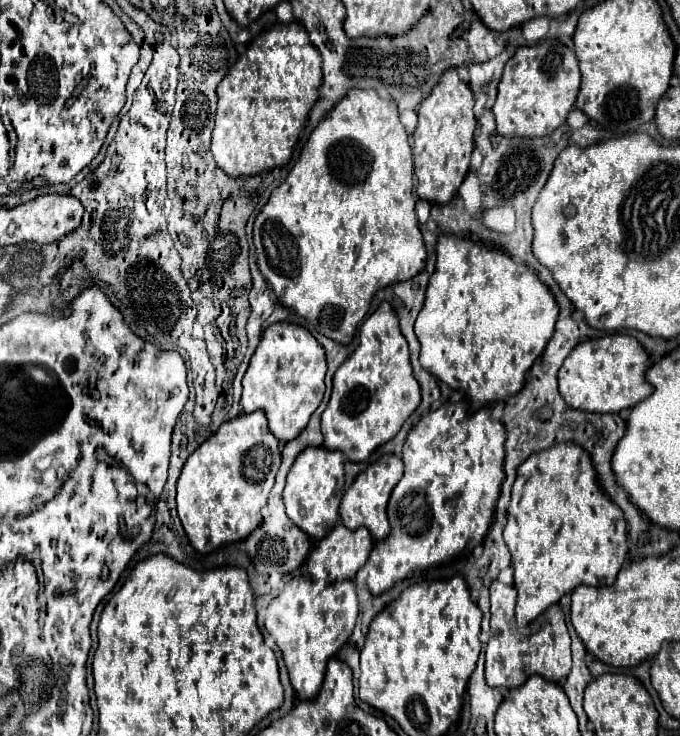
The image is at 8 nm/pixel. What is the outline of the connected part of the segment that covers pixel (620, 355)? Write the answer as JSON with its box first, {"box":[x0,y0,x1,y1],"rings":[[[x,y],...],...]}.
{"box":[559,334,653,414],"rings":[[[611,334],[581,342],[559,368],[559,392],[563,400],[577,410],[607,414],[633,408],[653,392],[653,386],[645,380],[647,360],[643,346],[627,334]]]}

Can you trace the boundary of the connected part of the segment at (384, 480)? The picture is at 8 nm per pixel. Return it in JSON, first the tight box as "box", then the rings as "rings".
{"box":[339,454,403,540],"rings":[[[385,454],[381,456],[377,462],[369,464],[357,478],[355,482],[349,486],[349,490],[345,492],[341,506],[339,506],[339,514],[343,524],[349,530],[357,530],[361,526],[365,526],[371,532],[371,538],[383,540],[389,534],[389,520],[387,520],[387,500],[391,496],[391,490],[395,488],[395,484],[403,478],[403,462],[399,456],[395,454]]]}

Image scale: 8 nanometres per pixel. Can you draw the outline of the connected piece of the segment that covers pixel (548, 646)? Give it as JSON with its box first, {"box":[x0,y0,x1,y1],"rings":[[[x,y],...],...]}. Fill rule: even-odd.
{"box":[485,582,571,688],"rings":[[[501,582],[491,584],[491,640],[485,652],[485,680],[493,688],[517,688],[529,676],[539,674],[545,680],[559,682],[571,670],[571,638],[561,608],[549,606],[527,628],[515,626],[515,588]]]}

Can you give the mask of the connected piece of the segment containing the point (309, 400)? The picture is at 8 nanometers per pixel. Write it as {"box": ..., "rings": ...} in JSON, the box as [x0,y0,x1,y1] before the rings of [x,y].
{"box":[241,322,325,442],"rings":[[[287,322],[271,324],[265,330],[243,376],[241,408],[243,412],[263,410],[275,438],[289,442],[299,436],[311,414],[321,404],[325,394],[325,372],[325,350],[321,350],[321,344],[307,328]]]}

